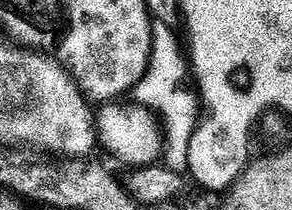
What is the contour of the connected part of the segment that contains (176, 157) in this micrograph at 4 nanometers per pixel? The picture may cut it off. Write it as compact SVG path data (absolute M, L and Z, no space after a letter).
M162 17L155 18L152 22L152 49L151 60L148 62L148 69L140 79L142 87L134 87L132 97L139 106L147 108L152 114L160 118L163 131L163 147L162 147L162 164L170 171L187 174L189 172L189 143L192 140L192 134L198 126L198 114L196 115L196 107L198 111L197 96L191 91L184 91L184 75L186 79L186 68L188 59L183 51L181 42L180 45Z

